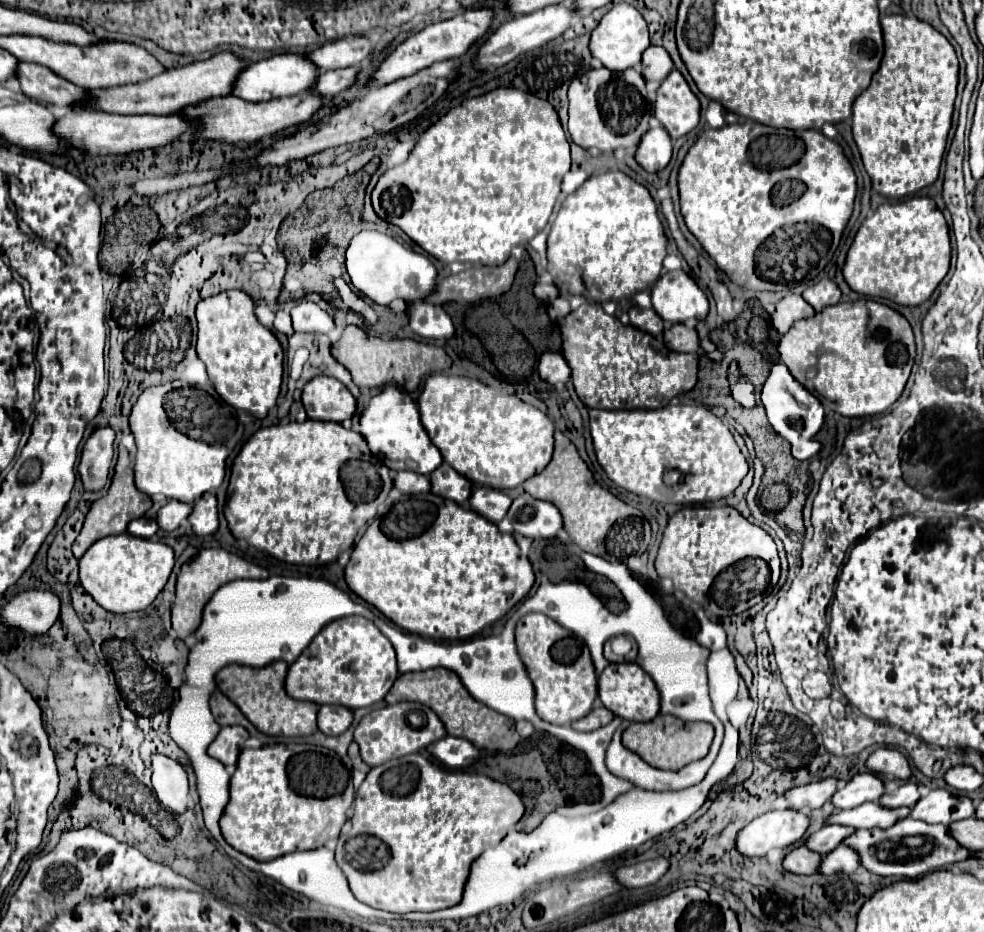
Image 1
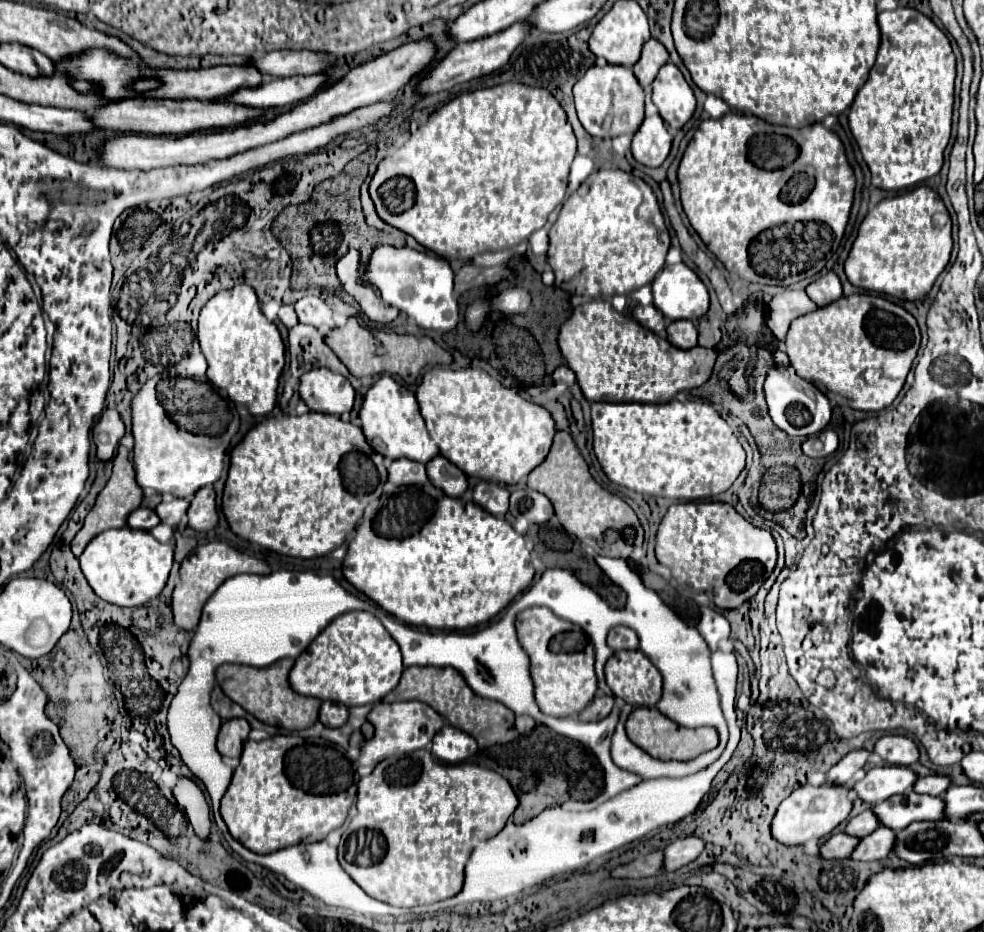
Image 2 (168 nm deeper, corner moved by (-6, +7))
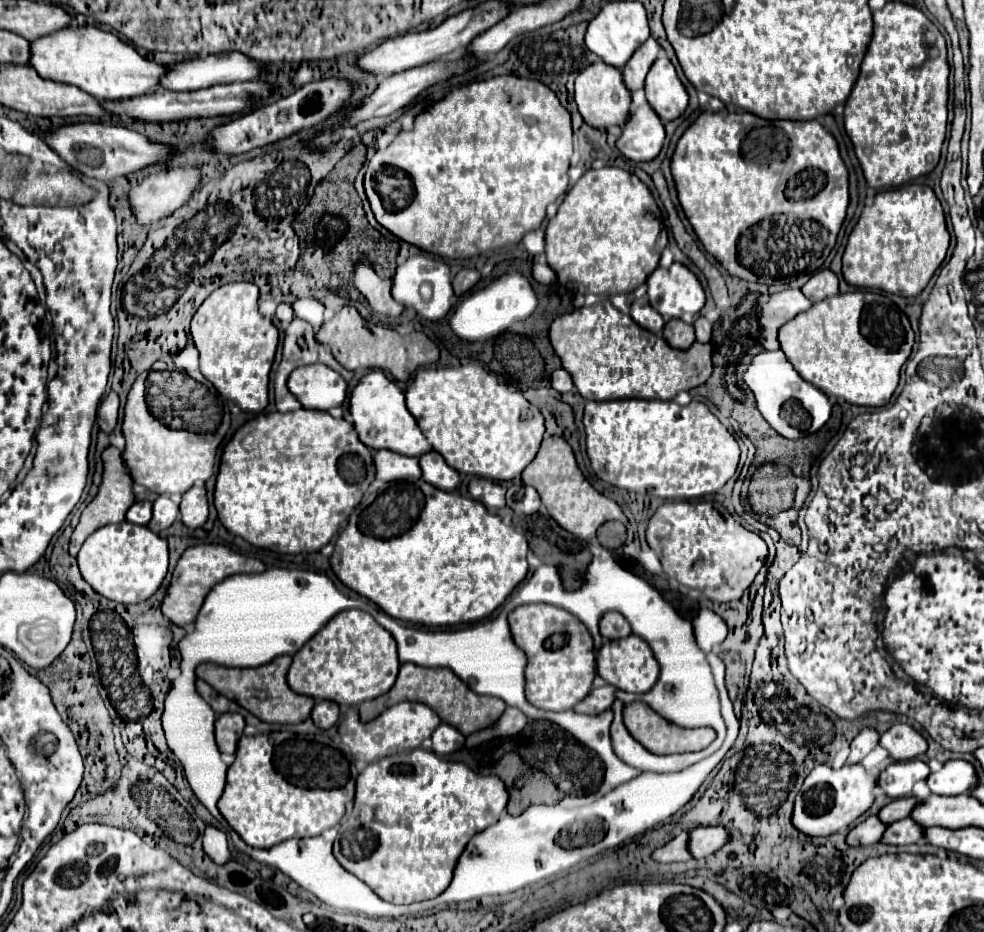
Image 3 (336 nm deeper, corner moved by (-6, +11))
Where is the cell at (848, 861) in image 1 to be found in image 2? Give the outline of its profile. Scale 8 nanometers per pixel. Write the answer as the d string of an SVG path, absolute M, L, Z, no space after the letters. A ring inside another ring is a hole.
M879 827L875 833L861 839L861 843L855 847L855 853L851 855L855 861L877 861L885 859L895 849L895 831L889 827Z

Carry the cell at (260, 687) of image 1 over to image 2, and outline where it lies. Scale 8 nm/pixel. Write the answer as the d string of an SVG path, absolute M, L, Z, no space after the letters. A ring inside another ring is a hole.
M279 659L277 663L257 669L257 667L247 667L247 665L221 665L215 671L217 683L221 685L223 693L239 703L245 711L249 711L253 717L257 717L259 721L267 723L267 725L275 725L275 727L283 727L289 731L295 729L307 729L311 727L317 717L319 717L319 707L321 701L315 697L303 697L297 695L287 681L287 675L293 667L293 659Z

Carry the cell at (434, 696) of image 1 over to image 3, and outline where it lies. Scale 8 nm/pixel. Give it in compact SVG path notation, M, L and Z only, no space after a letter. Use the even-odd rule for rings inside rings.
M403 663L399 669L399 677L395 685L381 697L383 705L395 705L399 701L419 701L435 709L439 717L459 729L463 735L473 735L475 731L483 731L487 727L493 727L499 715L507 709L505 701L497 697L487 697L487 695L477 695L473 693L451 669L447 667L421 667L415 663Z

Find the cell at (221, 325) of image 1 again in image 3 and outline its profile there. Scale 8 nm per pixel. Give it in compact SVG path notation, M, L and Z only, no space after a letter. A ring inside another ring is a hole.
M229 283L219 289L215 289L203 305L197 309L191 321L191 337L195 341L195 347L201 355L201 373L207 381L215 385L215 389L225 397L235 401L243 411L261 413L267 407L267 393L269 393L269 373L275 359L277 343L279 343L279 331L277 327L265 319L257 309L259 291L253 283Z

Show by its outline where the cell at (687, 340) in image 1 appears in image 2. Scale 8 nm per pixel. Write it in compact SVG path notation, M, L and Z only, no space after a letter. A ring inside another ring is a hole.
M671 321L667 327L667 341L679 349L691 349L697 345L697 329L691 321Z

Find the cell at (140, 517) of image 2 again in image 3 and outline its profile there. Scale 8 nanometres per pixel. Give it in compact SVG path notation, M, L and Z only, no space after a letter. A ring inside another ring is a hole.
M137 501L127 511L127 521L135 525L147 525L151 521L151 503L149 501Z

